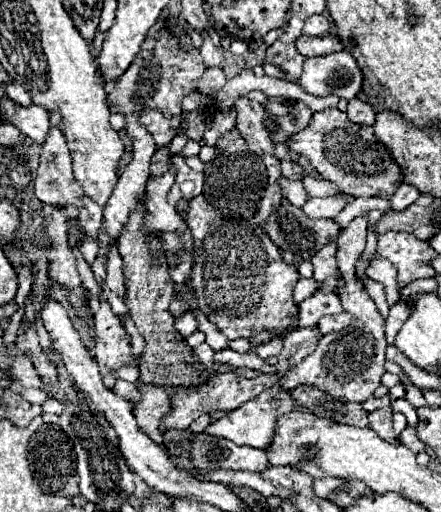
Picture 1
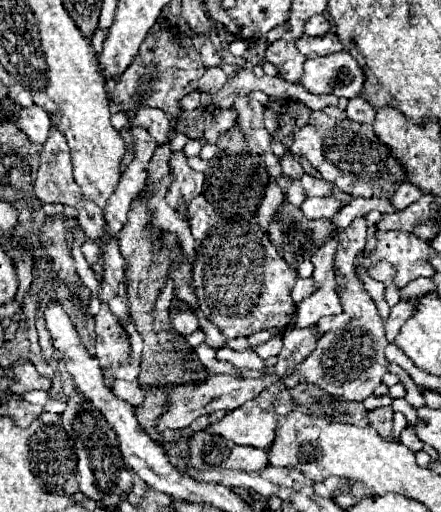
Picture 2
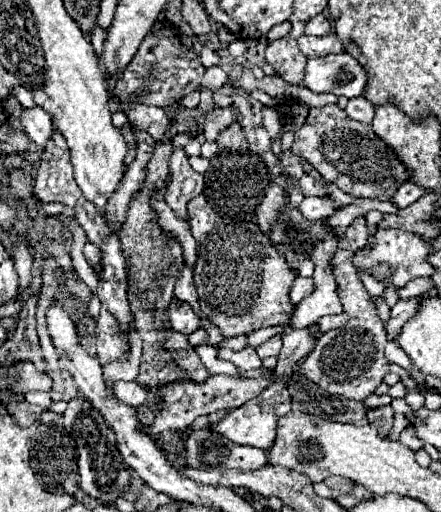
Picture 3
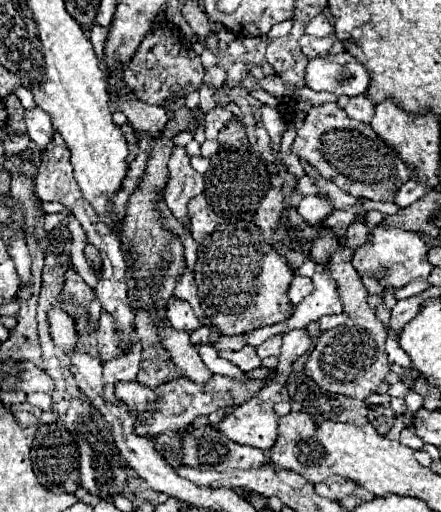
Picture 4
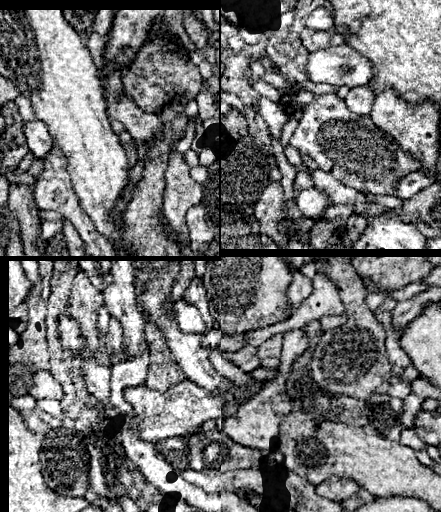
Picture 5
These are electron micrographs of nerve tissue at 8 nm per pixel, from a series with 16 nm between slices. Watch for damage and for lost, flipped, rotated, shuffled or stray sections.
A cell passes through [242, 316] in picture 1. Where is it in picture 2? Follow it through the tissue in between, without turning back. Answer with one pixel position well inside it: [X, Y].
[241, 284]

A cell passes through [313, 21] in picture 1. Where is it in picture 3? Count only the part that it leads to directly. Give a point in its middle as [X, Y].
[319, 26]

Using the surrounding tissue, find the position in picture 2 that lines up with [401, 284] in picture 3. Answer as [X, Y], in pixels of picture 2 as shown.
[401, 284]

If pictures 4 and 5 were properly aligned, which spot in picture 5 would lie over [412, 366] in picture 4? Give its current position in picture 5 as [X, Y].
[412, 367]

